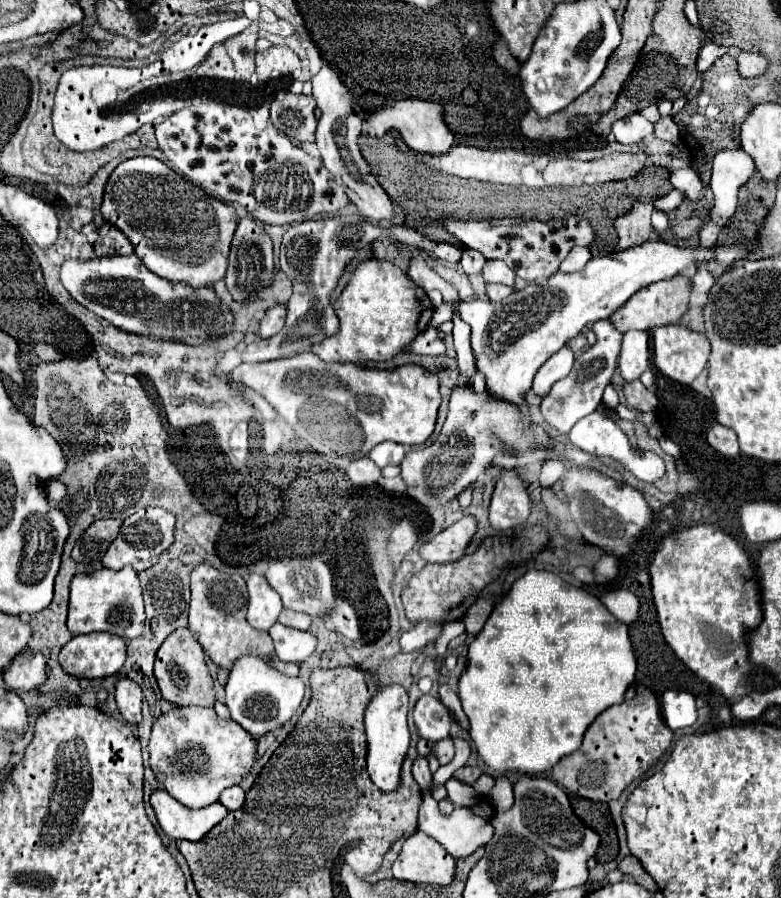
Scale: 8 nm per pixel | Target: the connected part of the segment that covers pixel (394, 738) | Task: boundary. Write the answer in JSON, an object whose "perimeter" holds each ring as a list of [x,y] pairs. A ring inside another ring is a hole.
{"perimeter":[[[385,684],[369,700],[365,708],[365,734],[367,734],[367,770],[371,780],[385,792],[391,792],[399,784],[401,762],[409,746],[407,728],[407,690],[399,684]]]}

